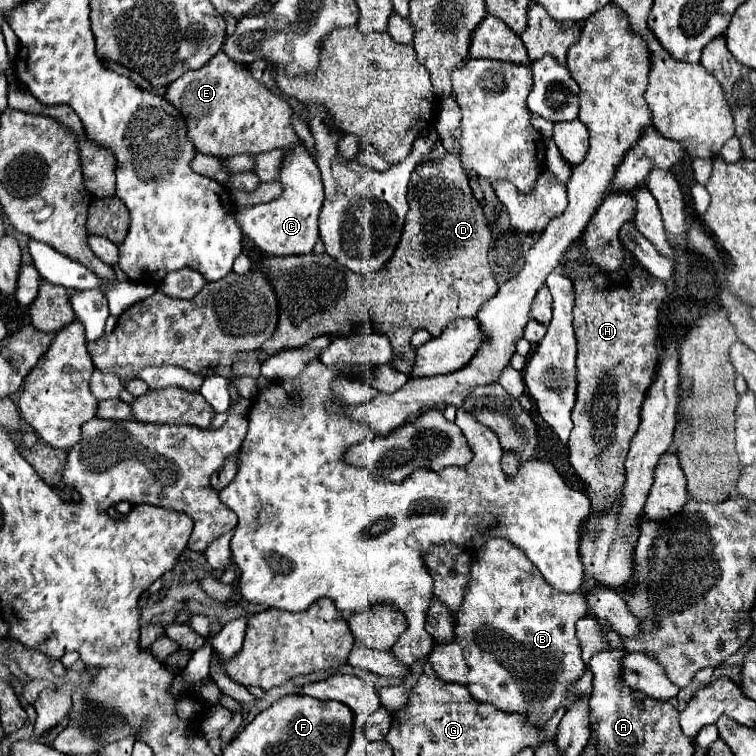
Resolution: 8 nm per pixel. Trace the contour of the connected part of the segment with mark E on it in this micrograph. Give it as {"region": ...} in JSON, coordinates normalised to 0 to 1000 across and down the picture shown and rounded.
{"region":[[[288,69],[265,93],[251,93],[230,106],[217,130],[243,153],[249,183],[257,196],[275,206],[302,209],[310,204],[344,204],[394,188],[384,164],[384,138],[362,127],[333,103],[328,90],[320,90],[296,69]]]}

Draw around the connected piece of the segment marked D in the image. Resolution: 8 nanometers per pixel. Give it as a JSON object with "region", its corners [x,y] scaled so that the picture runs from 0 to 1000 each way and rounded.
{"region":[[[590,204],[577,214],[563,214],[548,225],[545,243],[540,243],[540,270],[537,296],[532,304],[529,323],[516,341],[516,347],[503,357],[476,368],[476,381],[460,381],[460,357],[437,341],[434,336],[415,339],[365,339],[347,347],[349,357],[357,360],[357,373],[368,389],[370,426],[357,450],[347,455],[352,466],[349,474],[384,460],[399,458],[423,442],[439,444],[468,444],[468,442],[508,442],[516,447],[524,466],[534,468],[534,476],[519,476],[519,481],[542,495],[548,479],[548,466],[542,463],[542,447],[550,437],[566,437],[571,444],[585,442],[590,429],[606,418],[630,418],[632,407],[659,386],[659,373],[653,368],[651,352],[646,347],[648,302],[638,283],[632,265],[627,262],[619,233],[611,225],[608,209],[603,204]]]}

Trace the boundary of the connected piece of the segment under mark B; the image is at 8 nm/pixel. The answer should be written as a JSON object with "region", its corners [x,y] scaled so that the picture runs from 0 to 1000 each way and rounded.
{"region":[[[646,712],[646,717],[630,728],[624,733],[624,746],[622,746],[622,770],[619,770],[619,778],[614,783],[614,791],[611,791],[611,799],[608,804],[601,810],[601,847],[595,852],[574,852],[571,862],[566,865],[566,876],[571,881],[571,886],[579,892],[579,897],[585,897],[587,902],[603,902],[603,905],[611,905],[619,910],[619,915],[632,926],[632,929],[646,929],[646,931],[653,931],[659,939],[667,939],[667,942],[690,942],[690,944],[701,944],[706,950],[706,955],[722,955],[733,939],[738,937],[741,929],[749,929],[751,923],[751,907],[754,902],[759,902],[775,884],[775,878],[770,876],[767,870],[767,849],[762,844],[762,823],[767,817],[775,815],[775,778],[780,772],[772,770],[770,778],[759,786],[746,786],[746,783],[738,783],[733,780],[714,759],[714,754],[696,738],[696,733],[690,733],[690,728],[685,728],[685,722],[680,722],[677,717],[672,717],[669,712]]]}

